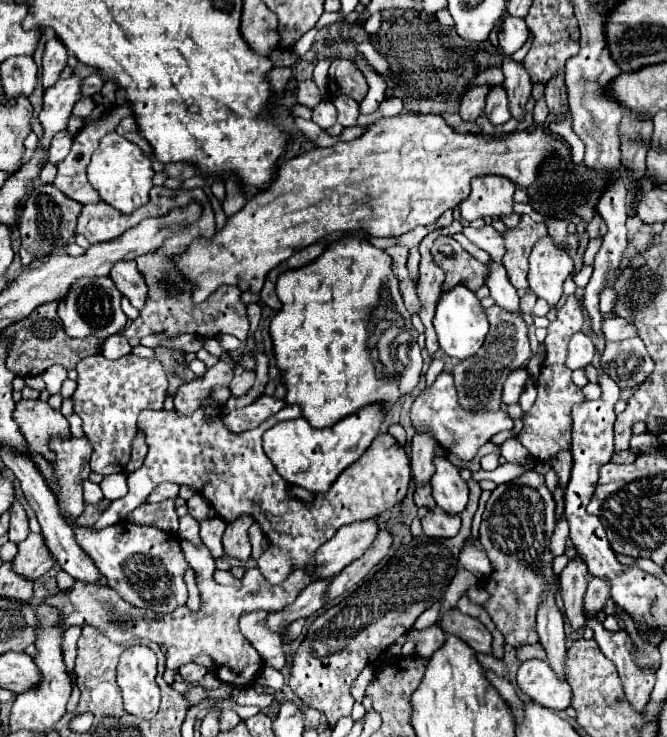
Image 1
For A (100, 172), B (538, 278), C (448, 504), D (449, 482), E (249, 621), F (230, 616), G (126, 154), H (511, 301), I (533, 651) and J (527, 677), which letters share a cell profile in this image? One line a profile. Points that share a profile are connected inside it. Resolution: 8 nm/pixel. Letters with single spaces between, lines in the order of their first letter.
A G
B
C D
E
F
H
I
J

